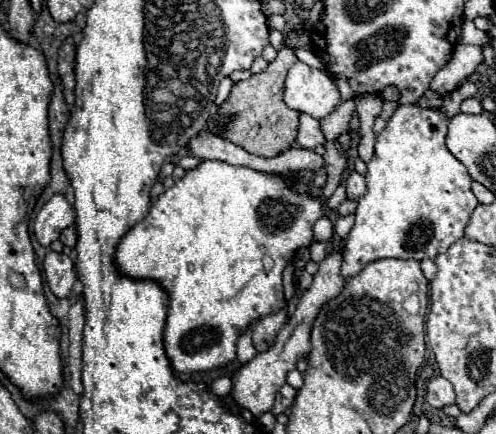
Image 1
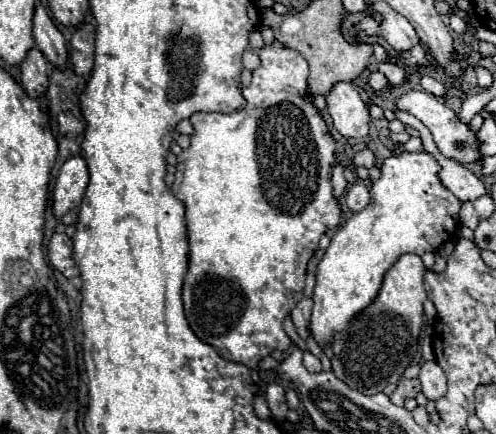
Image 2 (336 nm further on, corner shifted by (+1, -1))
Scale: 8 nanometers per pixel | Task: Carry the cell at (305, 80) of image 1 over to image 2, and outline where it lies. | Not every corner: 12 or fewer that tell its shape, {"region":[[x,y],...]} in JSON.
{"region":[[353,82],[327,94],[327,110],[345,138],[369,132],[369,110]]}

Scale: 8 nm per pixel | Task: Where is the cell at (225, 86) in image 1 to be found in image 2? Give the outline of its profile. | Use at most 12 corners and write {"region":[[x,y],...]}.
{"region":[[281,42],[177,156],[185,316],[257,368],[341,224]]}

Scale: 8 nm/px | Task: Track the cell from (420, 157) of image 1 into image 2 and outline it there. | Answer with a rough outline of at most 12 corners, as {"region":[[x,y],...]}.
{"region":[[427,152],[393,154],[315,272],[319,346],[457,234]]}

